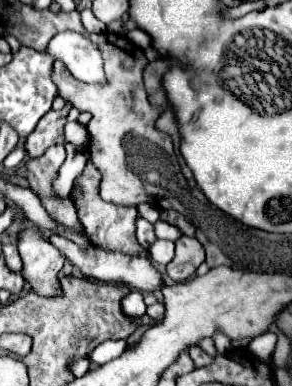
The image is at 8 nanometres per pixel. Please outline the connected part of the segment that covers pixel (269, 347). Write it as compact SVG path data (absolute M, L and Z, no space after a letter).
M267 331L267 333L261 333L259 337L251 339L249 351L251 351L257 359L261 359L263 363L271 361L273 351L275 351L275 335L273 335L271 331Z

